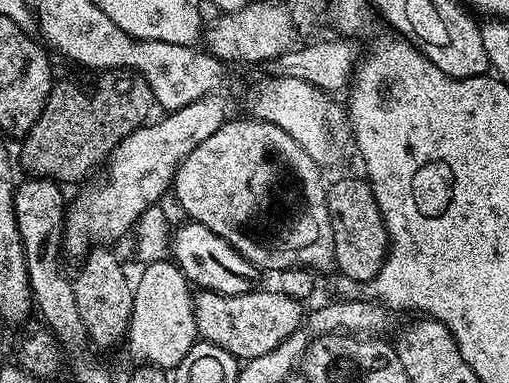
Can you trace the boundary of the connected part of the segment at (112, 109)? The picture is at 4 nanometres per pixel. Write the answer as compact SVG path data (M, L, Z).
M109 68L107 70L101 71L100 76L96 80L96 89L93 90L92 96L84 88L79 88L72 80L60 80L57 79L52 85L52 92L48 96L48 101L45 102L44 113L36 122L34 122L33 128L28 132L26 136L23 137L22 143L24 145L20 148L20 160L18 156L18 164L25 168L25 173L31 174L36 178L47 178L57 182L65 182L64 180L80 180L79 182L84 182L93 175L92 171L96 167L103 165L105 163L106 157L112 153L114 149L118 146L118 142L122 142L122 138L126 138L135 128L140 128L143 124L149 123L150 117L153 115L152 108L157 107L156 99L154 98L154 90L150 86L150 82L146 82L146 78L140 72L133 72L130 68Z

